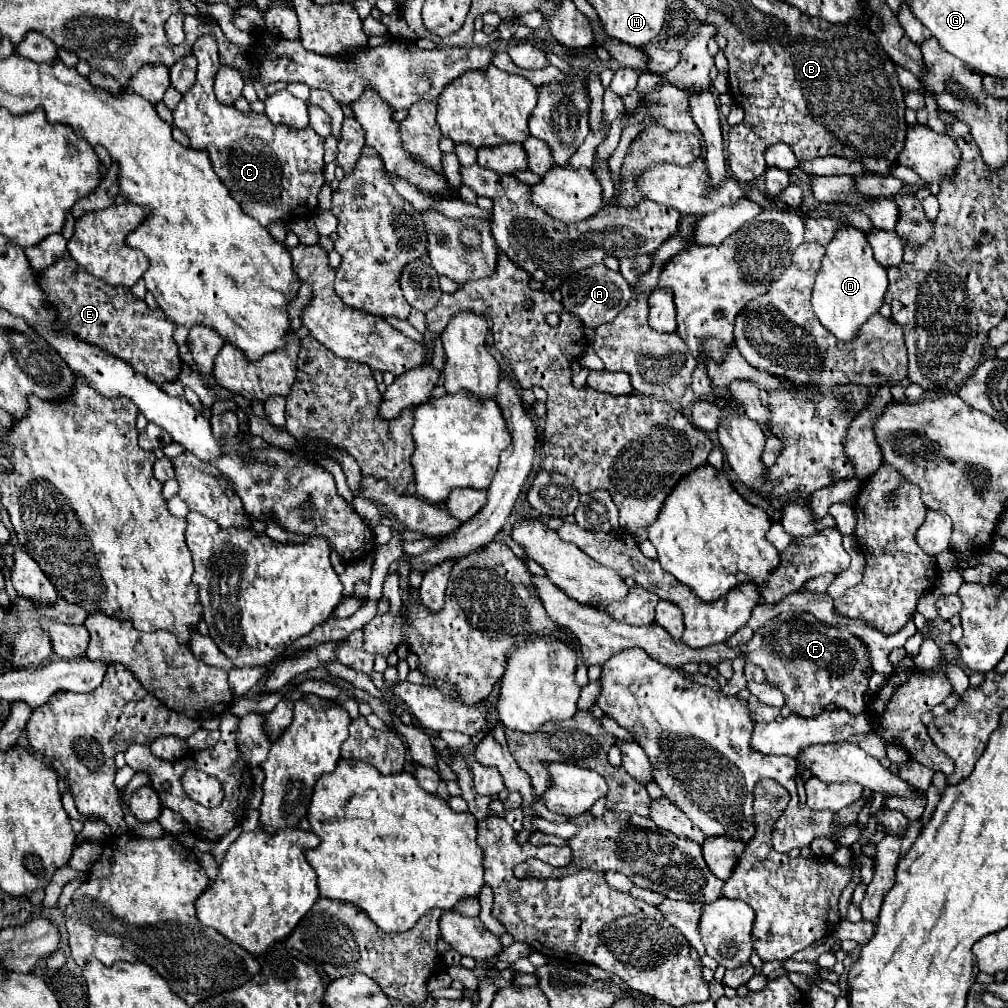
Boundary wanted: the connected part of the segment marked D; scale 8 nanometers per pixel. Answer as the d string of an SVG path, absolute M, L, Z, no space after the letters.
M852 225L838 227L822 257L822 267L812 293L814 313L818 315L820 323L840 341L850 341L862 323L882 307L886 287L886 269L874 261L866 235Z

